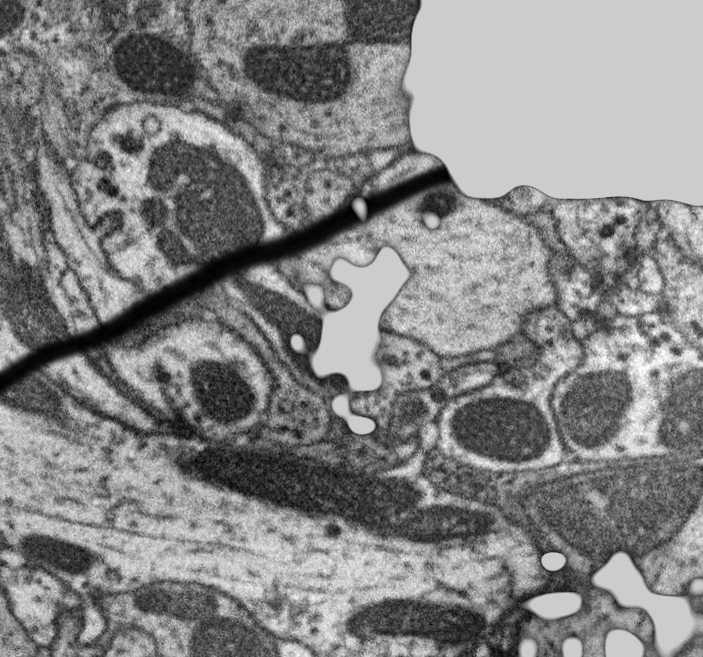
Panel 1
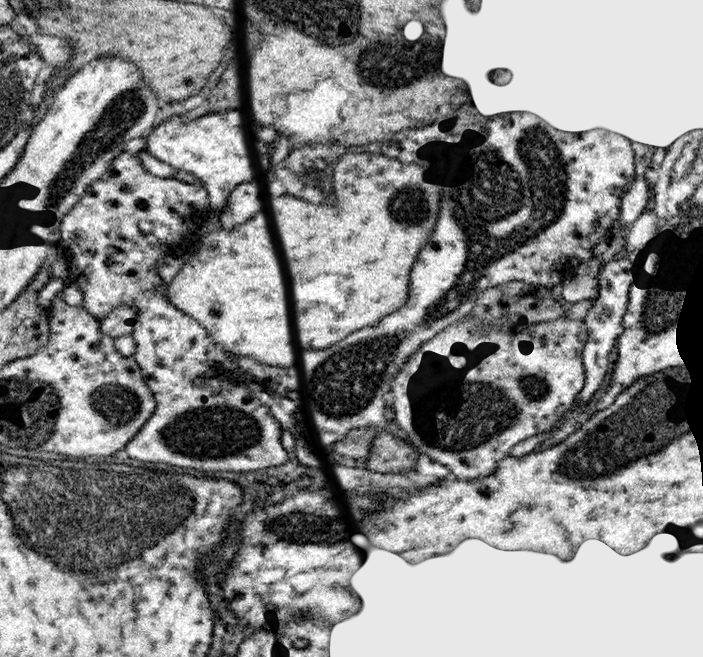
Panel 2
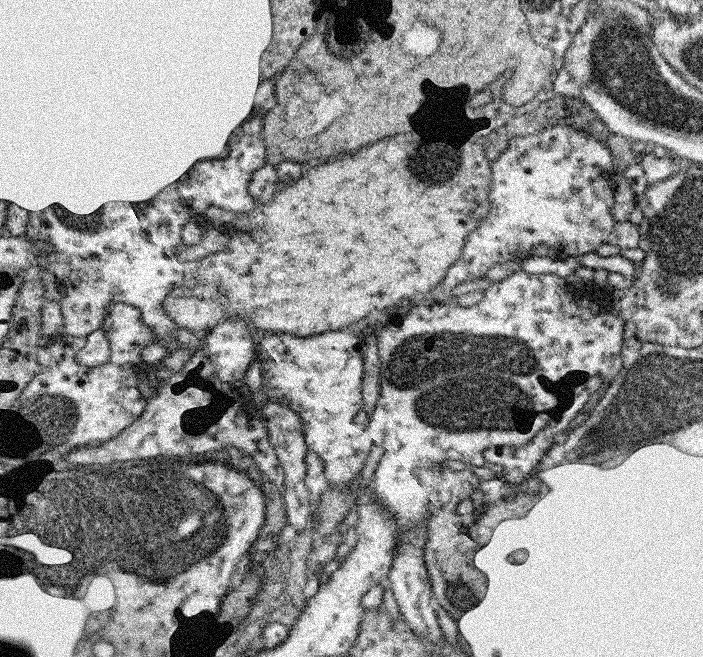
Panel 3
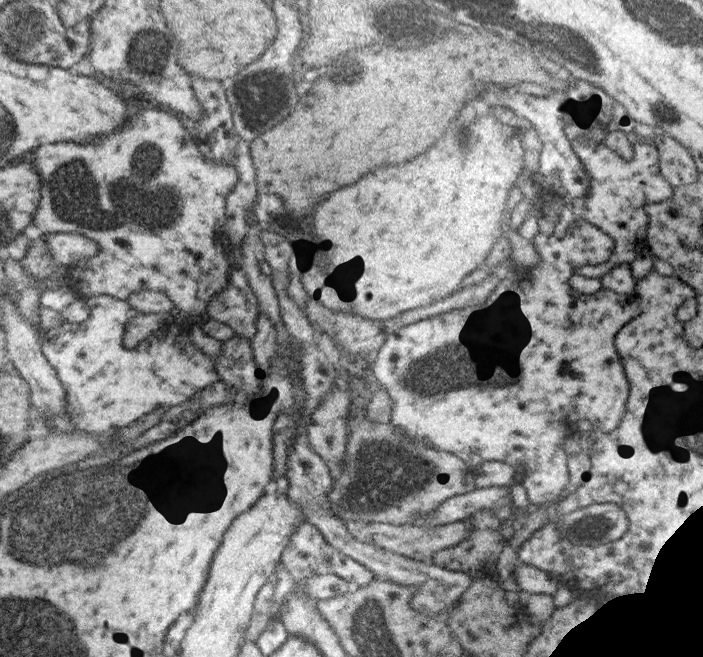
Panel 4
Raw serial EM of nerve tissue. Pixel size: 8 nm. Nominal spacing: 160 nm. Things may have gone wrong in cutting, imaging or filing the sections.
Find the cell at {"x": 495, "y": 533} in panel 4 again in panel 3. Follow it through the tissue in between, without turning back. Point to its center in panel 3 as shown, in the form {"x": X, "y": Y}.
{"x": 464, "y": 584}

